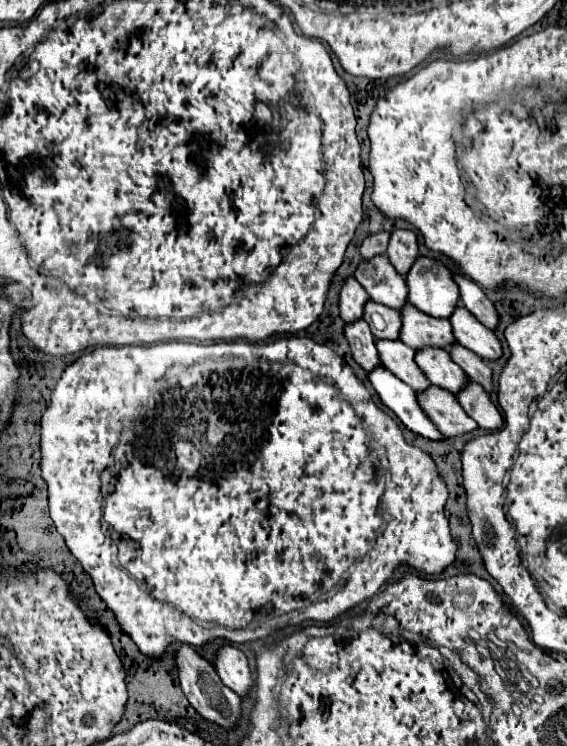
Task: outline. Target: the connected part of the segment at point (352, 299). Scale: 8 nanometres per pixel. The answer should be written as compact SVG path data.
M347 276L339 290L339 314L345 322L353 322L363 316L363 306L369 300L369 294L365 288L353 278Z

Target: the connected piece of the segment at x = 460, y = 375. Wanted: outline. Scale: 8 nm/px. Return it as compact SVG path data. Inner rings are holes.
M423 348L423 352L415 354L415 362L429 382L453 394L457 394L465 384L467 374L451 360L449 352L443 352L443 348Z

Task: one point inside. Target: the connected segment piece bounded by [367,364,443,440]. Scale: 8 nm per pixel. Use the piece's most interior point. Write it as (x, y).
(397, 396)

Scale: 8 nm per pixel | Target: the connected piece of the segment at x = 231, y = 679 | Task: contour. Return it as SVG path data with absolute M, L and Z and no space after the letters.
M231 644L219 646L215 652L215 670L217 670L221 682L225 686L229 686L233 692L237 692L241 696L245 696L249 692L253 678L251 678L249 666L247 666L247 658L239 648L235 648Z

